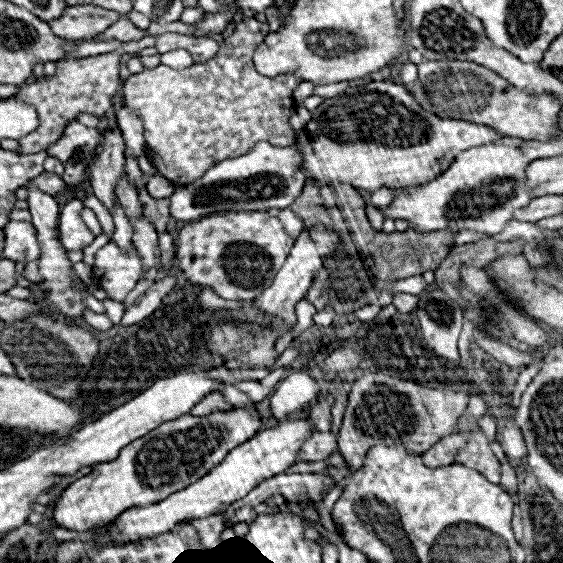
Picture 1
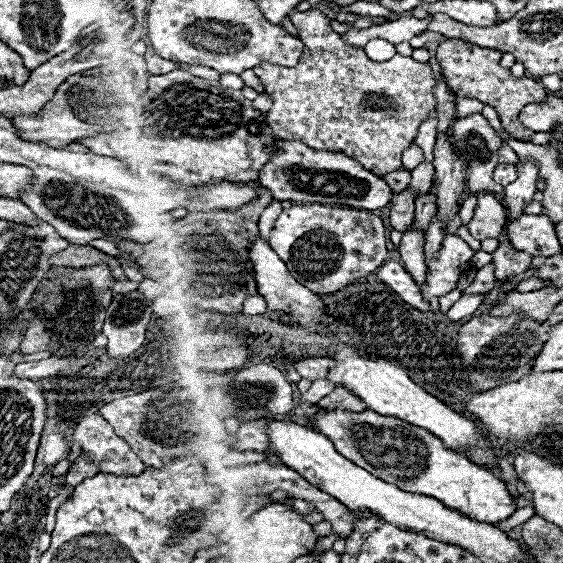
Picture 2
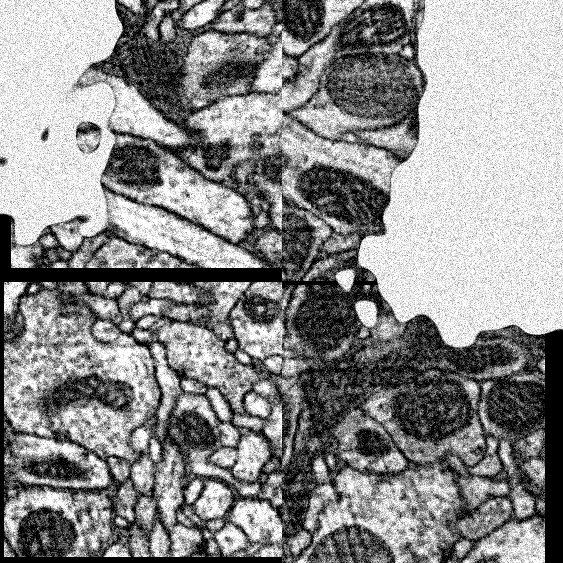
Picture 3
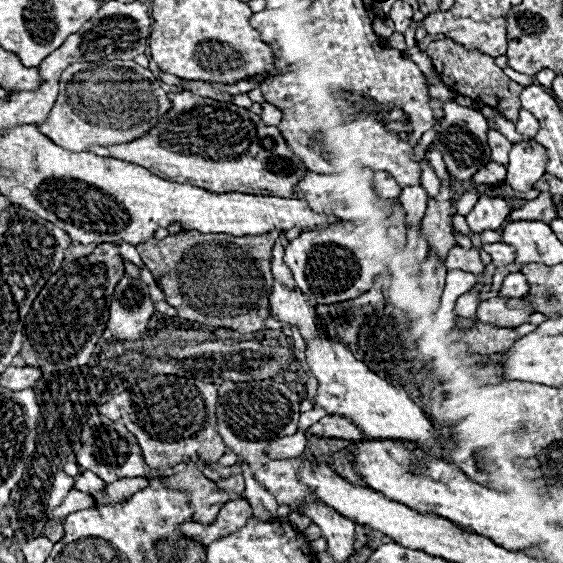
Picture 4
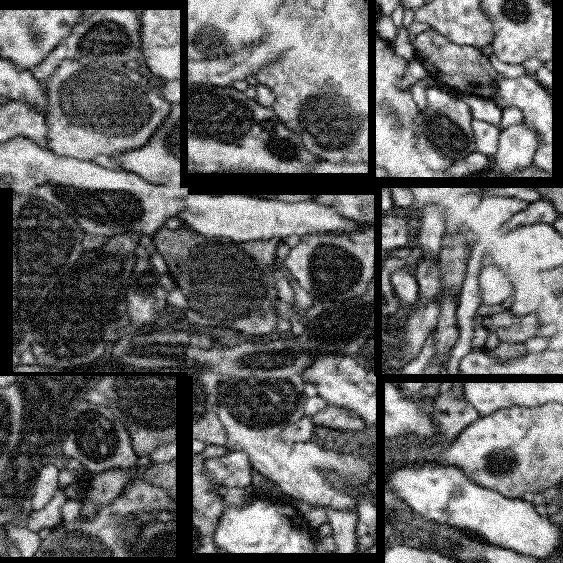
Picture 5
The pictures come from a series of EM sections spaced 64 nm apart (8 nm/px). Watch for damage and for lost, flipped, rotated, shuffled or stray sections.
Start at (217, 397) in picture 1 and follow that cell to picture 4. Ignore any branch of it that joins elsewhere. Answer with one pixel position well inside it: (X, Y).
(332, 426)

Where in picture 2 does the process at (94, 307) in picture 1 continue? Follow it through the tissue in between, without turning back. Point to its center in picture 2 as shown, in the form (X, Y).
(485, 279)

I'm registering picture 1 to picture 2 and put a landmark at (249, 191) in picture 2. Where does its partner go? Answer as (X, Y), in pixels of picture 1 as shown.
(311, 200)

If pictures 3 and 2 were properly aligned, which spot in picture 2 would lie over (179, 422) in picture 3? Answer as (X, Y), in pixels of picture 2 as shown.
(455, 138)

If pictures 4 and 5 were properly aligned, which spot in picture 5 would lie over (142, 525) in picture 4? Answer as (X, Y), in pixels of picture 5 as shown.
(131, 516)

